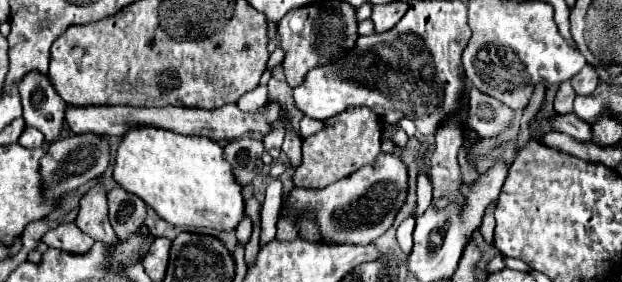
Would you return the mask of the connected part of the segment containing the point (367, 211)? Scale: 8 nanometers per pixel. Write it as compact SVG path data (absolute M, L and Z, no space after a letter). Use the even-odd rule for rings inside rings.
M381 152L371 166L363 166L351 176L323 188L323 190L303 190L295 188L287 196L287 206L295 210L311 208L315 212L317 224L323 238L339 244L369 244L385 234L399 208L407 198L407 166L395 154Z

